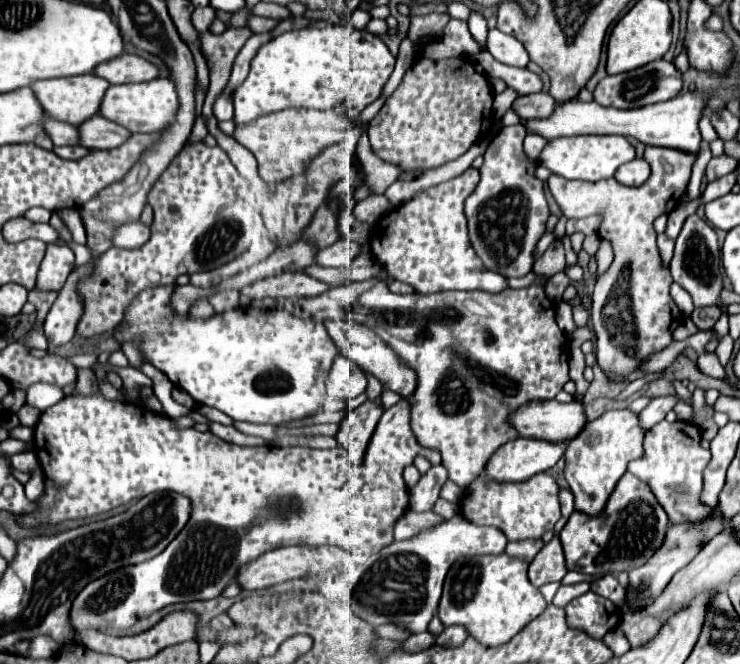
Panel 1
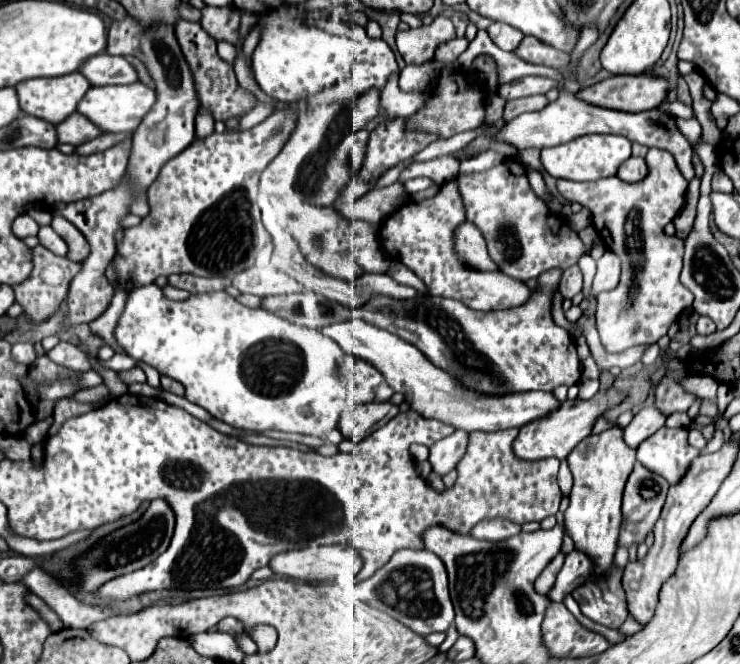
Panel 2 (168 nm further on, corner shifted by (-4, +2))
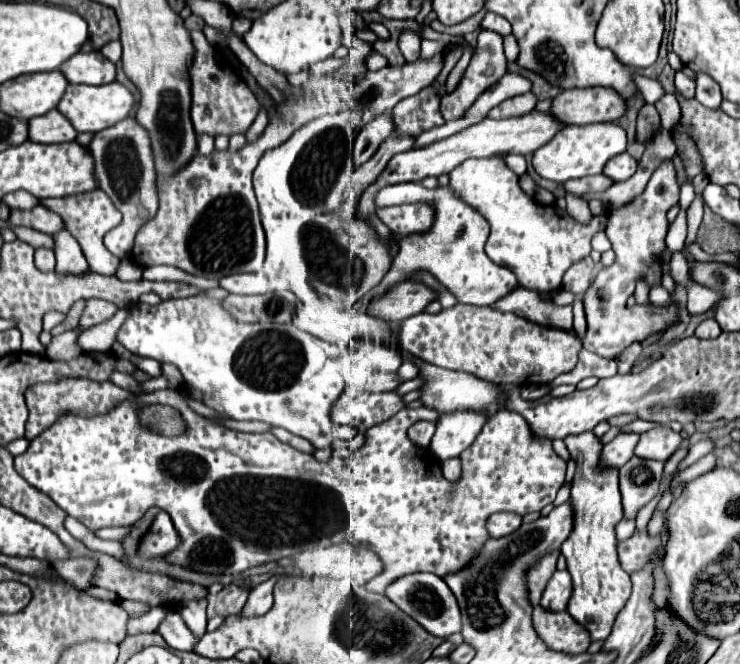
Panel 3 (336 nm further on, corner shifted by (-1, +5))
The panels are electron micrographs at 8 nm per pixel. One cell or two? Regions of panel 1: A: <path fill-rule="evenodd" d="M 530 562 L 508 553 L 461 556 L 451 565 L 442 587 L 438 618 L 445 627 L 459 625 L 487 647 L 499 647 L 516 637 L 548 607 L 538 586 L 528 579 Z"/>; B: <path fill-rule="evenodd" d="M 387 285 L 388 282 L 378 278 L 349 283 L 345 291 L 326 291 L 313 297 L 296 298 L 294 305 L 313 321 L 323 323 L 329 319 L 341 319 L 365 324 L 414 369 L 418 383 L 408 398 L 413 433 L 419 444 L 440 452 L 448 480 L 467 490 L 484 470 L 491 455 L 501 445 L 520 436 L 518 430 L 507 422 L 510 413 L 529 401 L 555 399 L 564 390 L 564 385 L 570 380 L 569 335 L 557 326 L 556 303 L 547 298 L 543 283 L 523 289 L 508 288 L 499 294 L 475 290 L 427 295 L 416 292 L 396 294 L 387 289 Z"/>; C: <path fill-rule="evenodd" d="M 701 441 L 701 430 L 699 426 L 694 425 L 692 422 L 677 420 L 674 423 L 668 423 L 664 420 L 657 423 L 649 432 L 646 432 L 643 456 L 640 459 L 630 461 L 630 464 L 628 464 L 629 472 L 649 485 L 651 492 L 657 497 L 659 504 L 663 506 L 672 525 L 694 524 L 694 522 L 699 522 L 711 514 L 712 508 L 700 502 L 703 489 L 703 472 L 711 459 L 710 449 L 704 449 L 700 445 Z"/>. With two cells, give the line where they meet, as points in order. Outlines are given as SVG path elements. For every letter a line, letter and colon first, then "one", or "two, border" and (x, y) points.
A: one
B: one
C: one

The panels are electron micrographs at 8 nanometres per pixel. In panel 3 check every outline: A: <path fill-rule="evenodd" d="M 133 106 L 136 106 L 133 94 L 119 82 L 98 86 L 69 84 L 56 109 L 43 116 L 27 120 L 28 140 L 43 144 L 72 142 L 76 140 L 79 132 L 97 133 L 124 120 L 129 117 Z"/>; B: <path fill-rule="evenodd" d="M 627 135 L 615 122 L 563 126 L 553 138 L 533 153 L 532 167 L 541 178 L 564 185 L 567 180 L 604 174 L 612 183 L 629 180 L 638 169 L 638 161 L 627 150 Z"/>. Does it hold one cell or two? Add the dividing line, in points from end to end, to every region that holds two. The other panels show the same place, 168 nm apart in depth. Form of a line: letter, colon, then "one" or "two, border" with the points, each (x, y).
A: two, border (55, 109), (67, 120), (77, 132)
B: two, border (624, 152), (622, 151), (614, 155), (603, 166), (601, 173)

